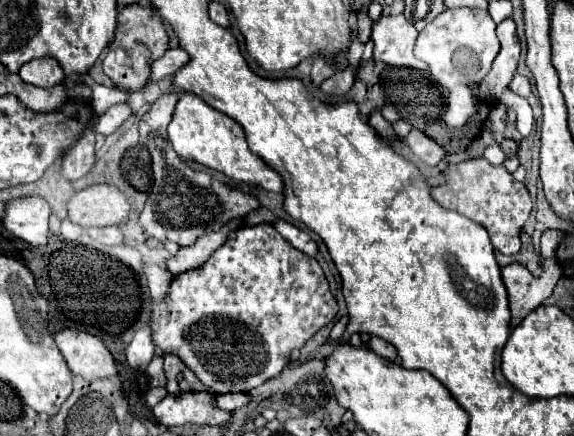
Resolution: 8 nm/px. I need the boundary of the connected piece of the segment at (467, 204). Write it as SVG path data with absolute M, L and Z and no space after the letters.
M487 159L463 161L457 165L449 165L447 181L443 185L433 187L433 199L451 211L457 211L471 221L483 225L489 233L493 247L503 255L513 255L519 251L519 231L523 223L529 219L531 197L523 183L515 181L511 173L505 171L503 165L493 167Z

